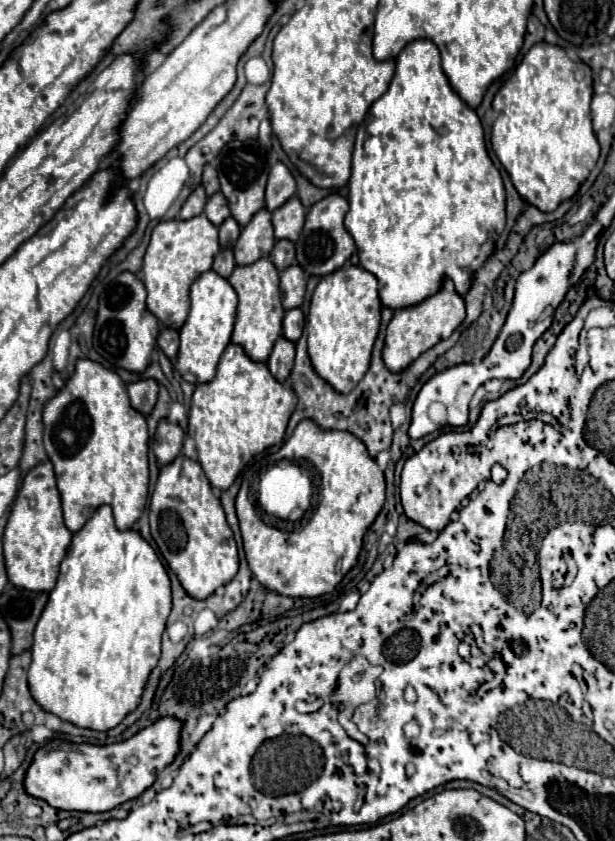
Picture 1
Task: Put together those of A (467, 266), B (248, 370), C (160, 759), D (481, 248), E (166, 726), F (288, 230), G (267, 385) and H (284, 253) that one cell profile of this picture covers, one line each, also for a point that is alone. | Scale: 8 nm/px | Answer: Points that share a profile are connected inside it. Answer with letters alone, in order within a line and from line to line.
A D
B G
C E
F
H

